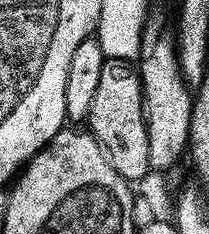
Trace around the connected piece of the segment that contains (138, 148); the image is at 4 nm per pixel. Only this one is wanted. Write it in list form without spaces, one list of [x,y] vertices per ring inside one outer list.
[[[104,58],[97,93],[85,120],[95,140],[107,152],[113,169],[128,181],[143,179],[152,170],[149,162],[149,139],[143,116],[143,83],[138,70],[128,60]]]

